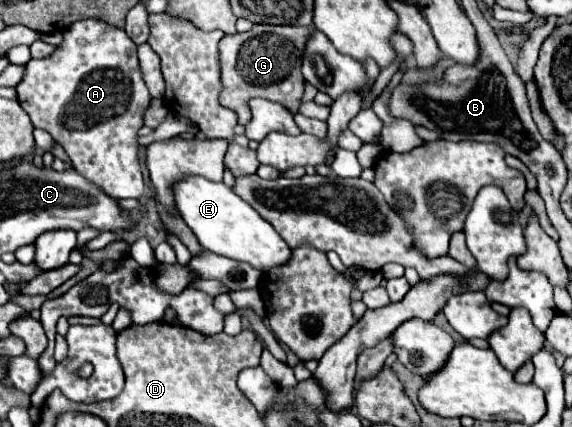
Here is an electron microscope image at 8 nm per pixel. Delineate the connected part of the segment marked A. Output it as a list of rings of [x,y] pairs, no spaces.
[[[78,20],[72,26],[66,28],[64,32],[64,40],[62,44],[56,48],[56,52],[44,60],[30,60],[24,68],[24,78],[20,80],[20,86],[16,86],[18,92],[18,102],[20,106],[26,110],[26,114],[32,120],[34,128],[42,128],[46,132],[52,134],[52,138],[64,148],[64,152],[68,154],[68,158],[72,160],[76,172],[84,174],[84,178],[88,178],[88,182],[100,186],[108,196],[112,198],[140,198],[144,194],[144,180],[142,180],[142,170],[140,170],[140,142],[138,142],[138,130],[144,126],[144,112],[150,104],[150,92],[146,88],[146,82],[142,78],[142,70],[140,70],[140,62],[136,56],[136,44],[128,38],[128,34],[120,28],[108,26],[102,20]]]

